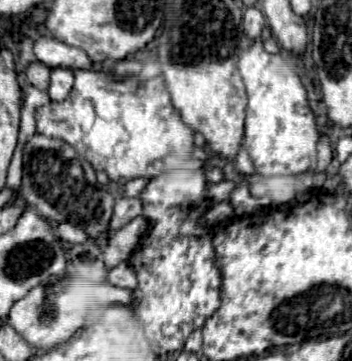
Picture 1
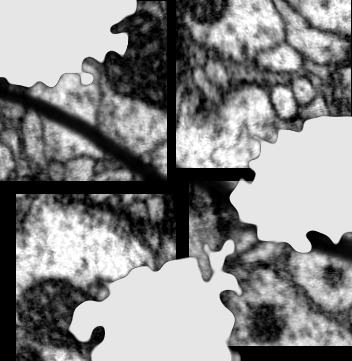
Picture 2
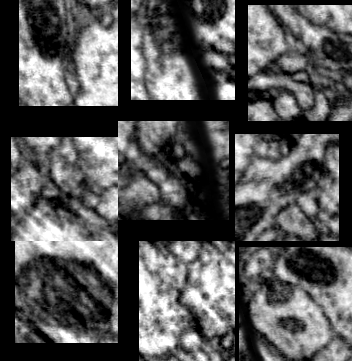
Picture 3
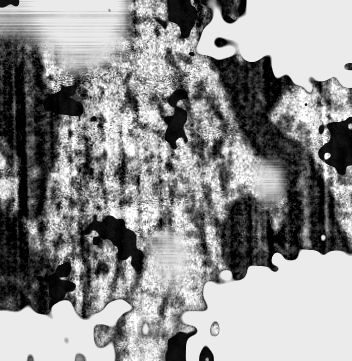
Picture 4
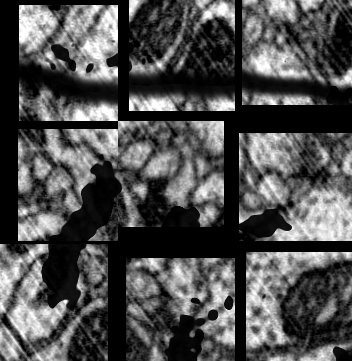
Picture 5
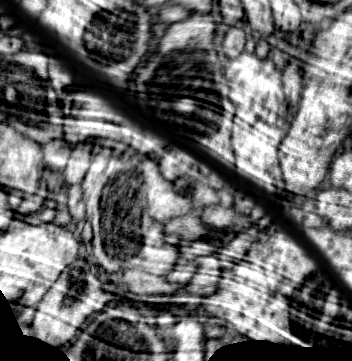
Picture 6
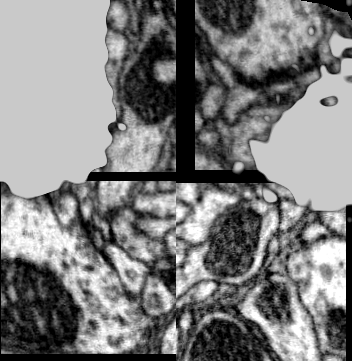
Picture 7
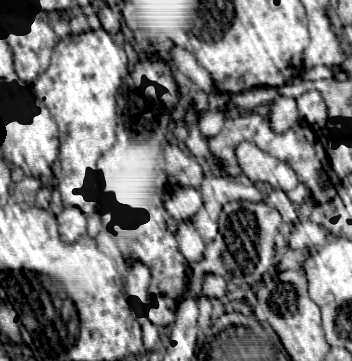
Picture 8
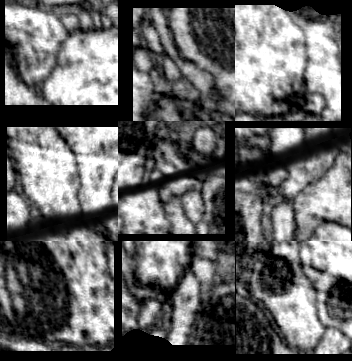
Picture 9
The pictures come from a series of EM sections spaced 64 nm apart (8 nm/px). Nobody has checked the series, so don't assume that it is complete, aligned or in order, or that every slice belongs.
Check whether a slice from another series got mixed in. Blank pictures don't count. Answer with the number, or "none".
4

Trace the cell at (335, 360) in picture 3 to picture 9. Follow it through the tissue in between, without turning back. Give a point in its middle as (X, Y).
(334, 345)

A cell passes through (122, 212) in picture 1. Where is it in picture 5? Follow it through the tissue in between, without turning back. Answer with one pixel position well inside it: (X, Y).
(138, 151)

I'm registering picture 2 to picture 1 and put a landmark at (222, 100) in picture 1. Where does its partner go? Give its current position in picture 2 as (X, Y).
(123, 122)

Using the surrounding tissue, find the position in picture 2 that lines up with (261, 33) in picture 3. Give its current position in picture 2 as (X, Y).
(262, 18)

